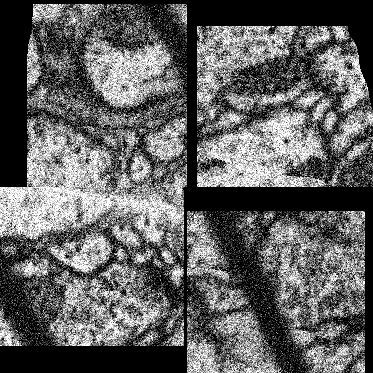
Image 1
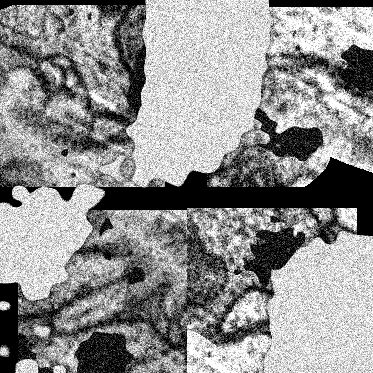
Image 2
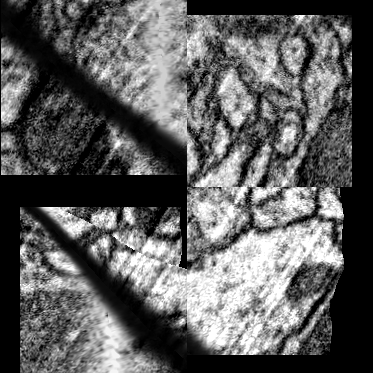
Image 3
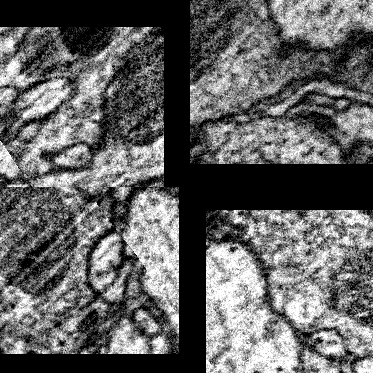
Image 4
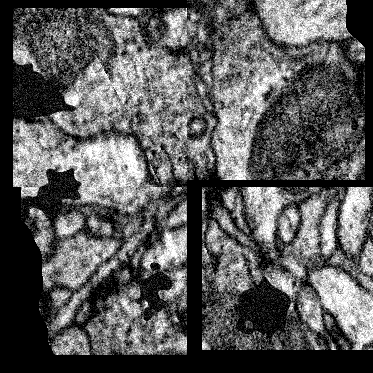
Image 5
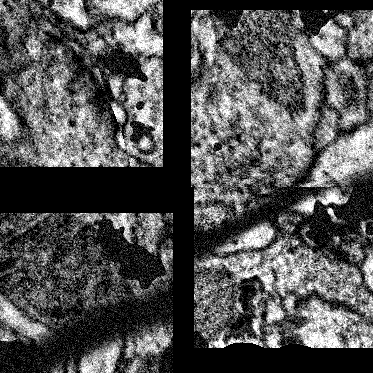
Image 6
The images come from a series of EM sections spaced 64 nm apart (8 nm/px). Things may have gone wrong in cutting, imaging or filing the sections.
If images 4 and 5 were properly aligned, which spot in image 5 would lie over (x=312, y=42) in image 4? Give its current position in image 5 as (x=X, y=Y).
(x=253, y=17)

